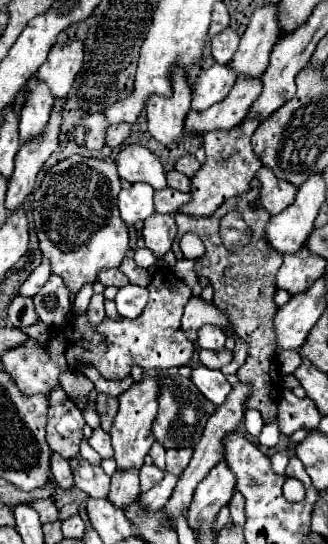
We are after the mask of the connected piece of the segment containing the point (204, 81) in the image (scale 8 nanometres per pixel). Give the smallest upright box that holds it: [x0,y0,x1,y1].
[190,63,236,111]

